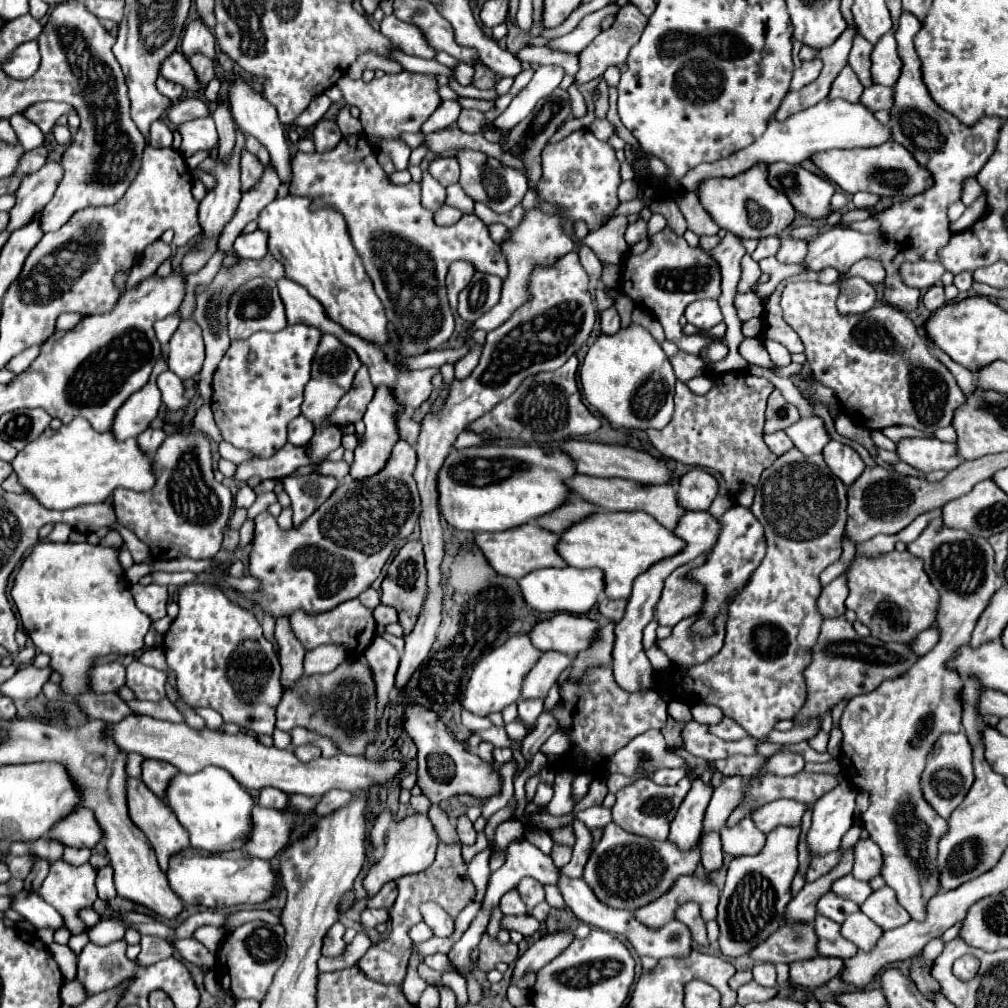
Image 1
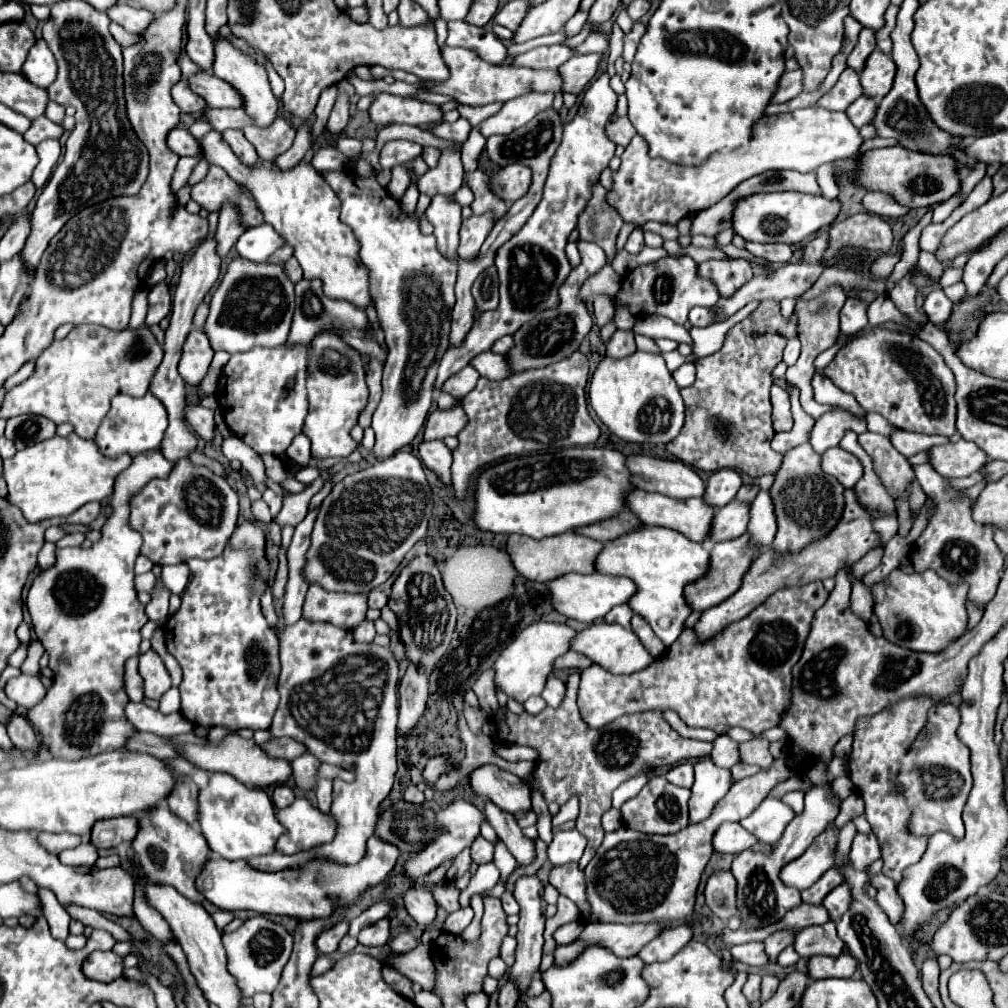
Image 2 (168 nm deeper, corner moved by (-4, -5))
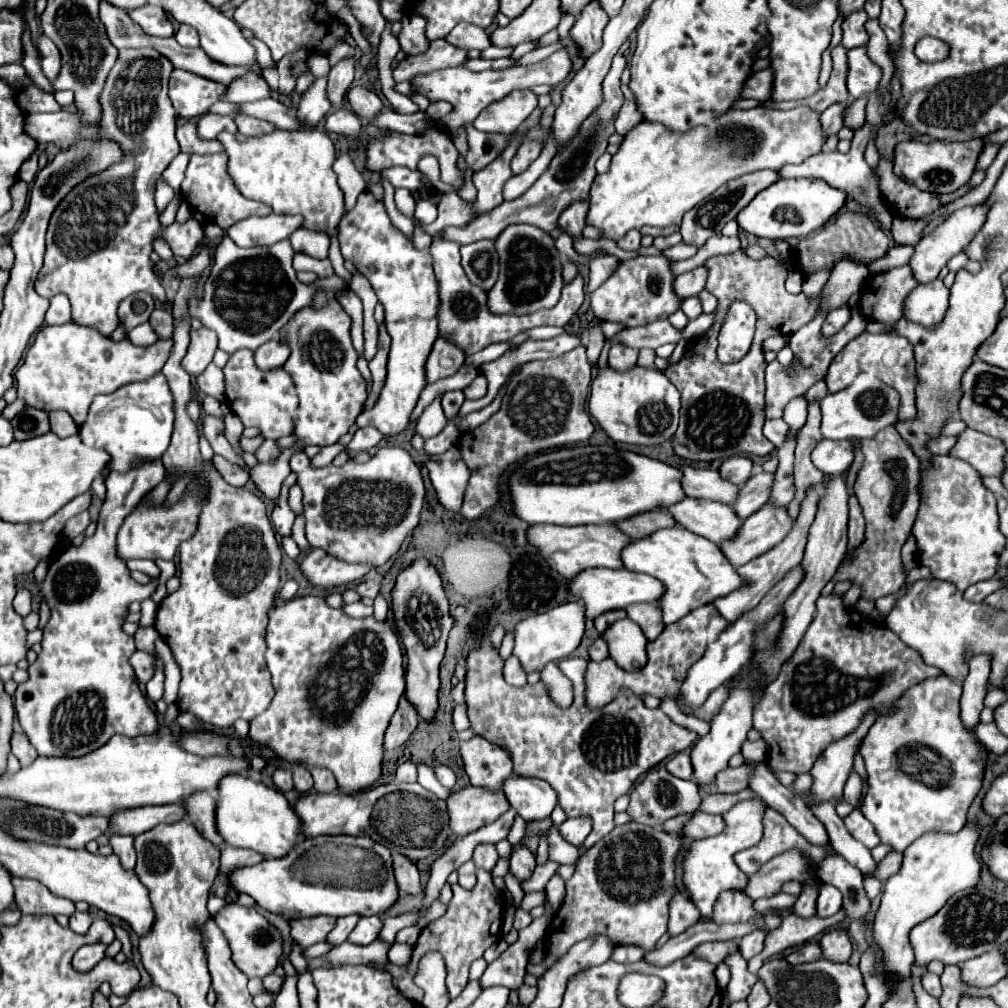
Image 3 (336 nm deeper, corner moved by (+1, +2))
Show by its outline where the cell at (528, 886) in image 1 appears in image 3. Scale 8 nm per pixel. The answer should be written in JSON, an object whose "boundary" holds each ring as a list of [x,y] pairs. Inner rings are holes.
{"boundary":[[[516,844],[512,858],[510,858],[510,872],[518,880],[526,880],[526,878],[530,878],[534,868],[536,868],[536,856],[532,854],[532,850],[524,844]]]}

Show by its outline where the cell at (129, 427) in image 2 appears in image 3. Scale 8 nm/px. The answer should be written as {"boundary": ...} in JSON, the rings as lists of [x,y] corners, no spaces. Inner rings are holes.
{"boundary":[[[162,372],[148,380],[132,382],[118,388],[112,394],[96,396],[90,404],[86,422],[78,428],[78,436],[86,446],[102,448],[110,454],[110,470],[128,472],[138,468],[142,462],[158,460],[170,446],[170,436],[174,430],[174,396],[170,392],[168,380]]]}

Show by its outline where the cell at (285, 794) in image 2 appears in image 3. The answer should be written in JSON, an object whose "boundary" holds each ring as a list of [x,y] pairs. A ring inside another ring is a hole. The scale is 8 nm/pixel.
{"boundary":[[[278,768],[278,770],[274,772],[272,780],[274,780],[274,784],[276,784],[282,792],[292,790],[292,770],[290,770],[290,768]]]}

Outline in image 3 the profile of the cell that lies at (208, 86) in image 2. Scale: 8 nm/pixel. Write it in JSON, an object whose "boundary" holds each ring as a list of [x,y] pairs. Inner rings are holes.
{"boundary":[[[244,74],[240,78],[236,78],[230,84],[230,90],[226,92],[226,102],[236,102],[236,104],[244,104],[244,102],[256,102],[256,100],[264,100],[270,98],[272,90],[268,86],[268,82],[264,80],[264,76],[260,74]]]}

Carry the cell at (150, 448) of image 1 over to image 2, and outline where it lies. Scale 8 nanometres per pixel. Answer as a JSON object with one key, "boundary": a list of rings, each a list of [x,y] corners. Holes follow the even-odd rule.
{"boundary":[[[161,449],[143,451],[133,457],[133,463],[129,469],[125,469],[117,481],[115,481],[115,493],[111,497],[113,515],[105,523],[105,535],[99,543],[95,543],[89,549],[83,547],[67,547],[55,551],[55,563],[49,569],[41,569],[33,585],[27,593],[27,609],[31,615],[31,623],[35,629],[37,639],[49,653],[49,667],[55,673],[53,685],[47,689],[47,695],[29,709],[27,719],[39,729],[39,735],[43,743],[51,749],[53,757],[65,757],[65,759],[83,759],[99,755],[107,749],[119,749],[125,745],[129,733],[135,733],[135,729],[127,723],[123,709],[129,703],[125,691],[123,691],[123,663],[139,653],[141,645],[141,627],[149,621],[145,615],[145,607],[137,599],[137,591],[133,585],[133,563],[141,549],[141,537],[139,533],[133,533],[133,529],[127,525],[129,509],[127,499],[131,499],[131,493],[137,493],[147,481],[155,477],[167,477],[171,471],[171,461],[167,461],[161,453]]]}

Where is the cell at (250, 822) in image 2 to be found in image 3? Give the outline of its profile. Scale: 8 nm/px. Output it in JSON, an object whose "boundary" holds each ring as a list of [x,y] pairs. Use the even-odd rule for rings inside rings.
{"boundary":[[[228,774],[222,778],[218,788],[218,832],[222,834],[228,846],[254,850],[268,858],[282,858],[286,856],[302,838],[302,820],[288,804],[286,796],[262,782],[254,782],[244,778],[242,774]]]}

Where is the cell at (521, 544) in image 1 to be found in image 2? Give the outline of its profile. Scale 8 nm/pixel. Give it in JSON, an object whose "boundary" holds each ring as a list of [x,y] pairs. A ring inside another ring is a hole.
{"boundary":[[[573,531],[553,535],[553,537],[543,537],[539,541],[531,537],[519,537],[519,535],[509,535],[507,539],[507,553],[511,557],[513,567],[519,571],[519,575],[523,575],[529,581],[549,581],[561,577],[563,573],[583,573],[583,575],[593,573],[593,559],[601,547],[603,547],[601,543],[577,535]]]}

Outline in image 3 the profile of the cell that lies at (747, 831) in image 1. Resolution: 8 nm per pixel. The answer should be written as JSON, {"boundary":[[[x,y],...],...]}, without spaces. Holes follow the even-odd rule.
{"boundary":[[[696,810],[696,812],[692,812],[690,820],[684,822],[684,826],[678,834],[684,838],[690,838],[690,840],[698,840],[698,838],[720,834],[720,832],[722,832],[722,816]]]}

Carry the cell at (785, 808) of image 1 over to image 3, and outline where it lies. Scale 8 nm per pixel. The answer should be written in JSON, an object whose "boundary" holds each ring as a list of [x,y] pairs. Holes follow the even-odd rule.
{"boundary":[[[760,798],[754,800],[742,800],[734,804],[730,810],[722,814],[724,818],[724,830],[716,836],[704,838],[704,840],[694,840],[684,856],[682,870],[684,870],[684,888],[692,902],[698,906],[702,916],[712,916],[714,904],[724,890],[742,890],[748,882],[746,874],[736,866],[734,854],[754,846],[762,838],[762,810],[766,804]]]}

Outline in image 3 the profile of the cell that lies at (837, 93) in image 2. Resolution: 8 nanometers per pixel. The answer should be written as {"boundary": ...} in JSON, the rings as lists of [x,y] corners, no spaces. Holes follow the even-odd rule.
{"boundary":[[[838,44],[836,48],[832,48],[830,54],[832,54],[832,74],[830,74],[830,80],[828,80],[824,90],[816,92],[814,96],[810,96],[806,100],[778,102],[778,104],[770,104],[770,106],[780,108],[780,110],[790,110],[796,106],[808,106],[810,110],[822,112],[832,104],[846,102],[848,100],[848,94],[846,94],[846,48]]]}

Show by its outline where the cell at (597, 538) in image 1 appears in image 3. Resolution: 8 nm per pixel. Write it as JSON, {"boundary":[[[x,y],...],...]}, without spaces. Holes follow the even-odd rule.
{"boundary":[[[682,526],[658,530],[648,538],[630,542],[622,552],[622,560],[628,570],[646,572],[658,578],[666,586],[666,594],[662,596],[662,602],[660,602],[664,624],[678,622],[694,608],[710,604],[716,598],[722,598],[748,584],[744,578],[738,576],[736,568],[728,562],[728,558],[722,554],[718,544],[698,534],[692,534],[690,530]],[[696,590],[706,590],[706,594],[700,600],[696,600],[694,598]]]}

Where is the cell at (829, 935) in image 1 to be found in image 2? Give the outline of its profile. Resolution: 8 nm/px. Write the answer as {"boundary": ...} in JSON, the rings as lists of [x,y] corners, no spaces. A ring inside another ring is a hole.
{"boundary":[[[829,921],[827,925],[813,925],[801,929],[795,941],[795,949],[803,959],[809,959],[814,955],[839,957],[839,953],[843,953],[843,947],[845,945],[843,941],[839,941],[833,921]]]}

